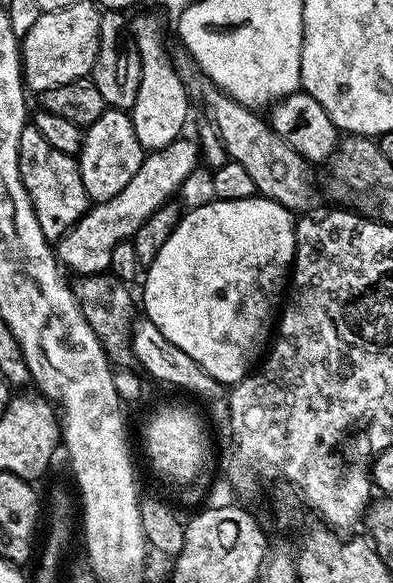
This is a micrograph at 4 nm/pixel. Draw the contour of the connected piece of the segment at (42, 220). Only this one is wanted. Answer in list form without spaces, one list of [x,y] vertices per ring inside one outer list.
[[[28,126],[21,130],[19,173],[45,238],[58,242],[86,214],[89,207],[78,159],[69,154],[61,154],[61,150],[53,150],[53,146],[41,138],[41,130]]]

